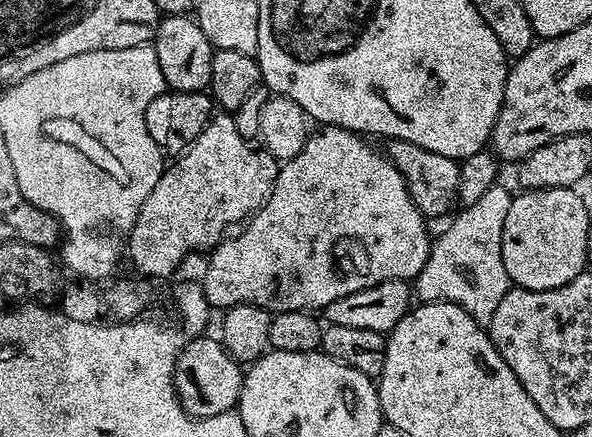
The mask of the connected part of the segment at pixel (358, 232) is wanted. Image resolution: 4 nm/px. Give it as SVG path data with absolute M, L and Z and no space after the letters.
M327 126L319 135L311 134L306 144L296 153L296 157L285 160L279 166L278 176L274 182L274 188L270 190L270 196L266 202L249 216L248 222L241 228L235 239L226 237L221 240L209 252L210 260L206 263L206 272L200 278L200 288L206 295L207 304L211 308L235 307L241 303L265 307L271 312L301 311L303 309L314 309L314 306L325 305L336 297L344 297L348 293L356 293L365 287L371 287L377 283L383 283L389 279L405 279L407 281L417 280L420 269L424 267L424 261L430 252L431 236L426 236L426 223L422 211L410 198L407 185L397 169L381 154L376 155L355 132L343 131L341 127Z

